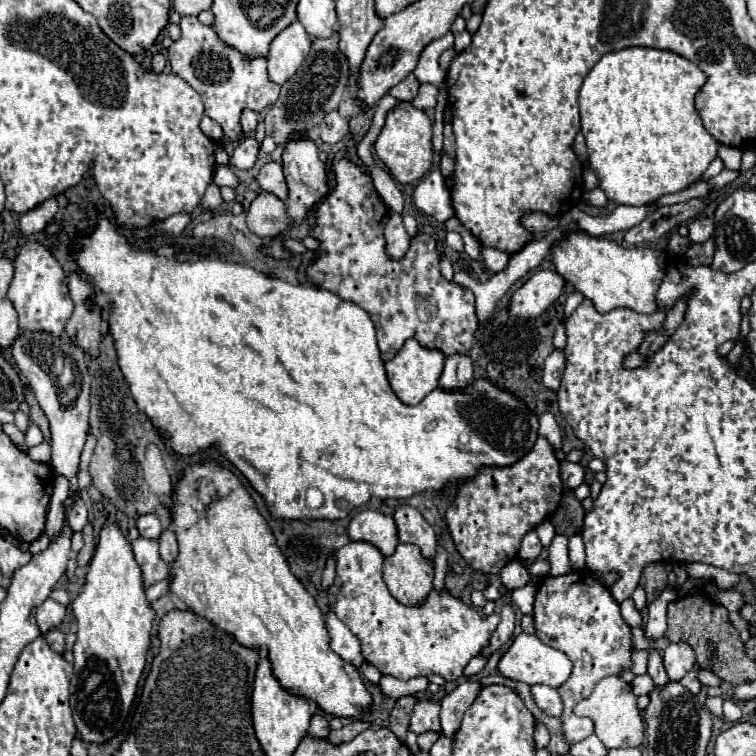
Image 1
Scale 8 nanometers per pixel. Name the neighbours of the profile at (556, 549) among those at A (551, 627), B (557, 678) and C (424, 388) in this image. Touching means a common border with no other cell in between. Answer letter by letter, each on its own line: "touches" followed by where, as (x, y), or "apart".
A: touches (559, 575)
B: apart
C: apart

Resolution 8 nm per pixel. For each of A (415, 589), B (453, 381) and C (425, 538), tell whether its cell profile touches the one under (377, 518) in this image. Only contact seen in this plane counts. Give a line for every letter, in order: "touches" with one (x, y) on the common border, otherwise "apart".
A: touches (393, 552)
B: apart
C: touches (396, 528)

